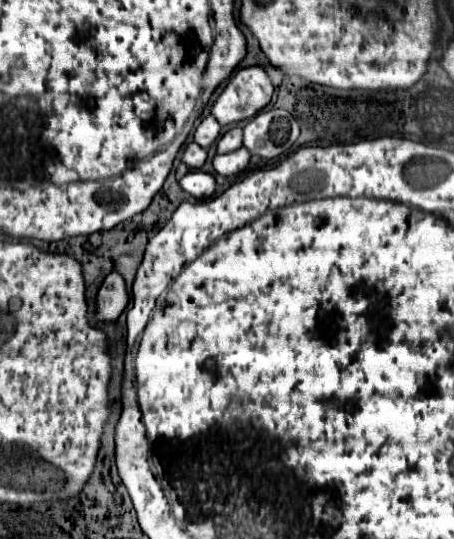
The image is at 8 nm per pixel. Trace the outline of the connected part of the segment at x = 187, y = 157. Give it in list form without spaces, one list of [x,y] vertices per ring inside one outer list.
[[[189,143],[181,157],[181,161],[191,169],[199,169],[205,163],[205,159],[207,159],[207,151],[203,147],[199,147],[197,143]]]

